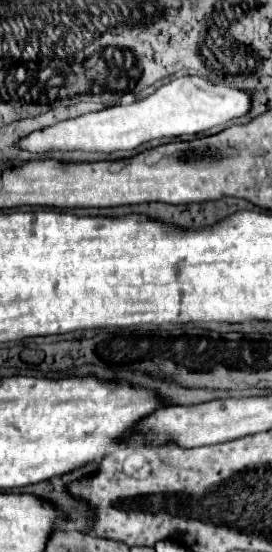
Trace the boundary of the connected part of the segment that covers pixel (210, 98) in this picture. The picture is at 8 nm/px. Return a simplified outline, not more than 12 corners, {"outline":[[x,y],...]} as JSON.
{"outline":[[185,75],[19,141],[131,151],[245,117],[255,91]]}

